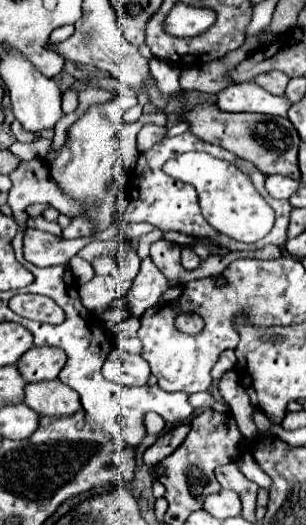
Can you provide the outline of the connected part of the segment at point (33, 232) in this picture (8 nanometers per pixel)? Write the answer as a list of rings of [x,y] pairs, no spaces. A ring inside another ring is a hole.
[[[27,229],[25,239],[23,239],[23,251],[25,251],[25,259],[37,267],[53,267],[53,265],[65,265],[73,255],[79,253],[81,247],[85,247],[87,243],[95,241],[95,239],[105,239],[107,233],[97,233],[97,237],[93,239],[65,239],[65,237],[57,237],[45,231],[37,231],[37,229]]]

